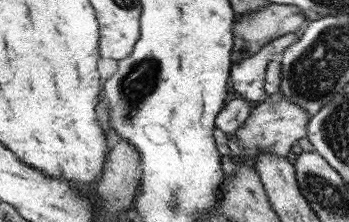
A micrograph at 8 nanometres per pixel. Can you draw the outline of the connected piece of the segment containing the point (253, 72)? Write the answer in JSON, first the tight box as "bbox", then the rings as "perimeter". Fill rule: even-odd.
{"bbox":[232,33,300,102],"perimeter":[[[289,33],[276,38],[271,44],[260,48],[252,57],[233,63],[232,81],[236,94],[247,101],[263,102],[269,98],[264,89],[268,64],[281,57],[281,54],[293,46],[300,37],[297,33]]]}

